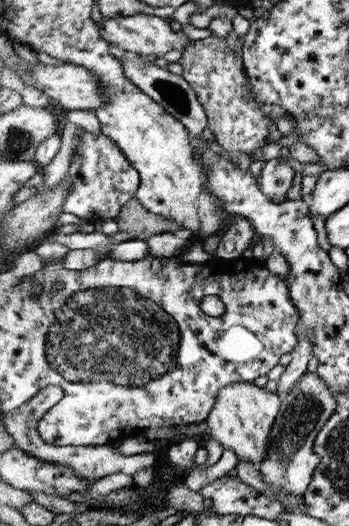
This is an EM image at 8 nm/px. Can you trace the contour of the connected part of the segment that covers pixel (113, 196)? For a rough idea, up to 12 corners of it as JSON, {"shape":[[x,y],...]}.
{"shape":[[85,130],[65,212],[118,220],[141,172],[104,132]]}

